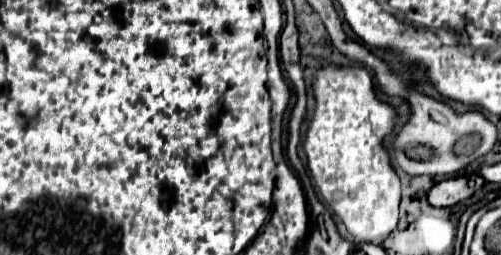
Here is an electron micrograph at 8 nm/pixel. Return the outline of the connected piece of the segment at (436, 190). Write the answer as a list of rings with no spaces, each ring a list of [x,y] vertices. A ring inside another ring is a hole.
[[[455,177],[439,181],[429,191],[429,203],[433,207],[453,207],[473,195],[473,189],[467,185],[467,177]]]

